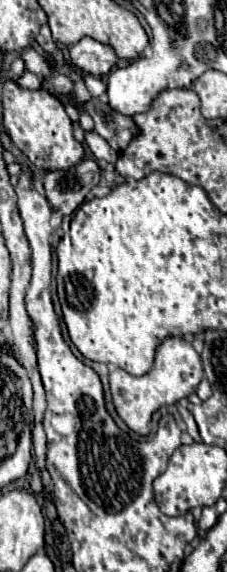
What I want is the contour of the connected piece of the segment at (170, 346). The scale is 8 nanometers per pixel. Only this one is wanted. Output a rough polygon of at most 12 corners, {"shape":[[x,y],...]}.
{"shape":[[169,337],[147,375],[109,375],[115,411],[137,435],[153,413],[195,393],[203,365]]}

